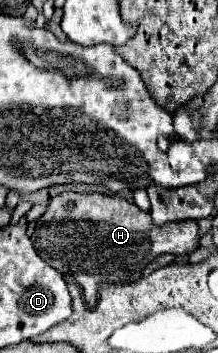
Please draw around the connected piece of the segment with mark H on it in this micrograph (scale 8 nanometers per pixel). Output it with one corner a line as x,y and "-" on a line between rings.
61,192
49,202
47,212
35,222
33,246
43,260
65,274
65,280
81,282
85,274
81,270
99,268
93,276
101,276
115,284
125,284
143,276
147,264
159,256
159,248
167,248
165,254
191,254
201,244
199,226
195,220
157,226
149,218
149,212
139,210
135,204
117,194
105,196
97,192

